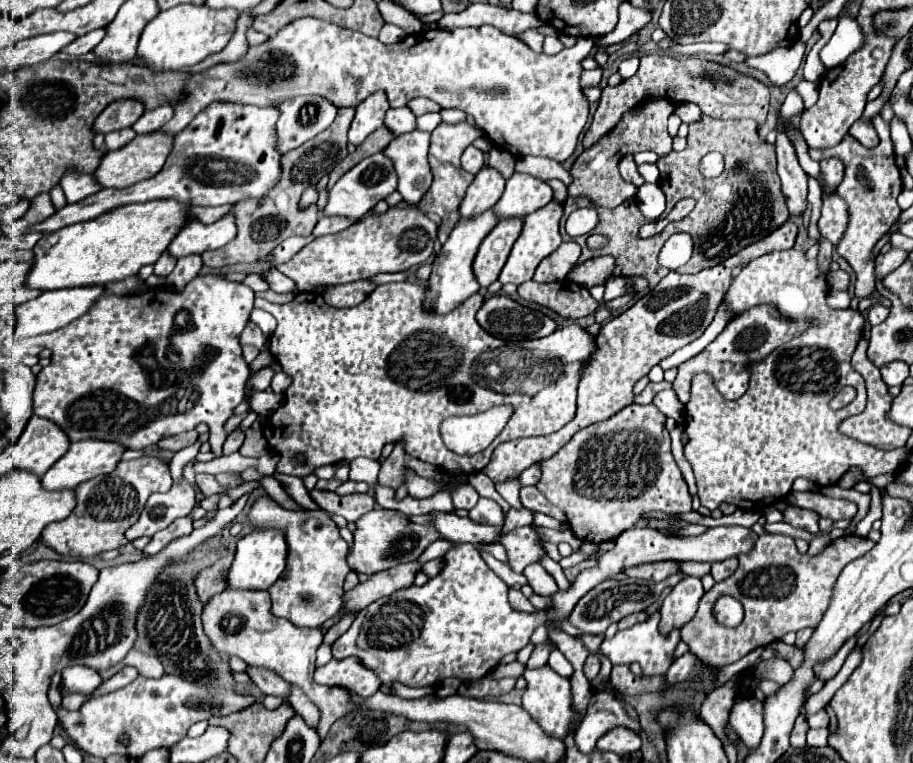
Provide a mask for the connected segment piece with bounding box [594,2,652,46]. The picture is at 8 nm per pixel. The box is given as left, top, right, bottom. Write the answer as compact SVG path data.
M626 2L626 4L620 6L620 20L618 20L618 26L614 28L614 32L610 32L610 34L606 34L602 38L594 38L594 40L598 40L598 44L606 44L606 46L624 42L634 32L640 32L650 20L652 20L652 12L650 10L634 8L634 6L630 6Z

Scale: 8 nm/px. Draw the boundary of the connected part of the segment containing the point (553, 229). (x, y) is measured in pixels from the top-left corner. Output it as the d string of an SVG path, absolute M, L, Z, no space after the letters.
M552 200L552 202L548 202L546 206L542 206L542 208L538 208L536 212L532 212L530 216L526 216L524 228L522 228L522 232L520 232L520 236L518 236L518 240L516 240L516 244L514 244L514 248L512 248L512 252L510 252L510 256L508 256L506 266L504 266L502 272L500 272L500 282L502 282L502 284L514 282L514 284L520 286L522 282L532 280L534 270L538 268L540 260L548 258L554 250L558 250L558 246L562 244L562 238L560 238L560 232L558 232L558 224L560 224L562 214L564 214L562 202Z

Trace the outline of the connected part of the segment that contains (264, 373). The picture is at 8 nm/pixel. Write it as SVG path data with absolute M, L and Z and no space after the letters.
M264 368L264 370L260 370L258 374L254 374L254 376L248 380L248 384L254 384L254 388L258 388L258 390L266 390L266 388L270 388L272 376L274 376L274 370L272 370L272 368Z

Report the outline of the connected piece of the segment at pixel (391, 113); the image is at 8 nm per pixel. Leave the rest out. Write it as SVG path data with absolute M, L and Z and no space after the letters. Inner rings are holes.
M408 106L404 108L390 108L384 118L384 126L392 132L392 138L398 138L406 132L412 132L416 128L416 116Z

